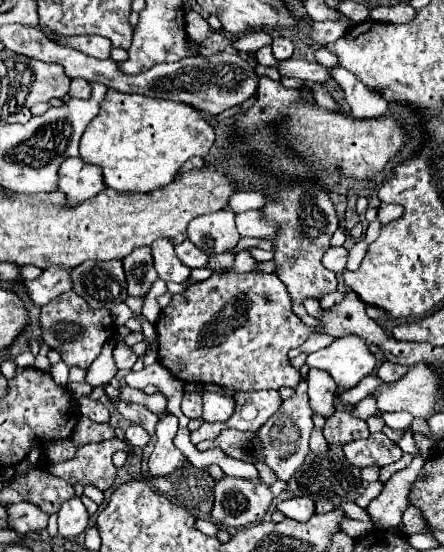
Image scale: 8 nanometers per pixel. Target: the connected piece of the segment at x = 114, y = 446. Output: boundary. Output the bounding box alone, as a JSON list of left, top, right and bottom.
[48,438,130,490]

